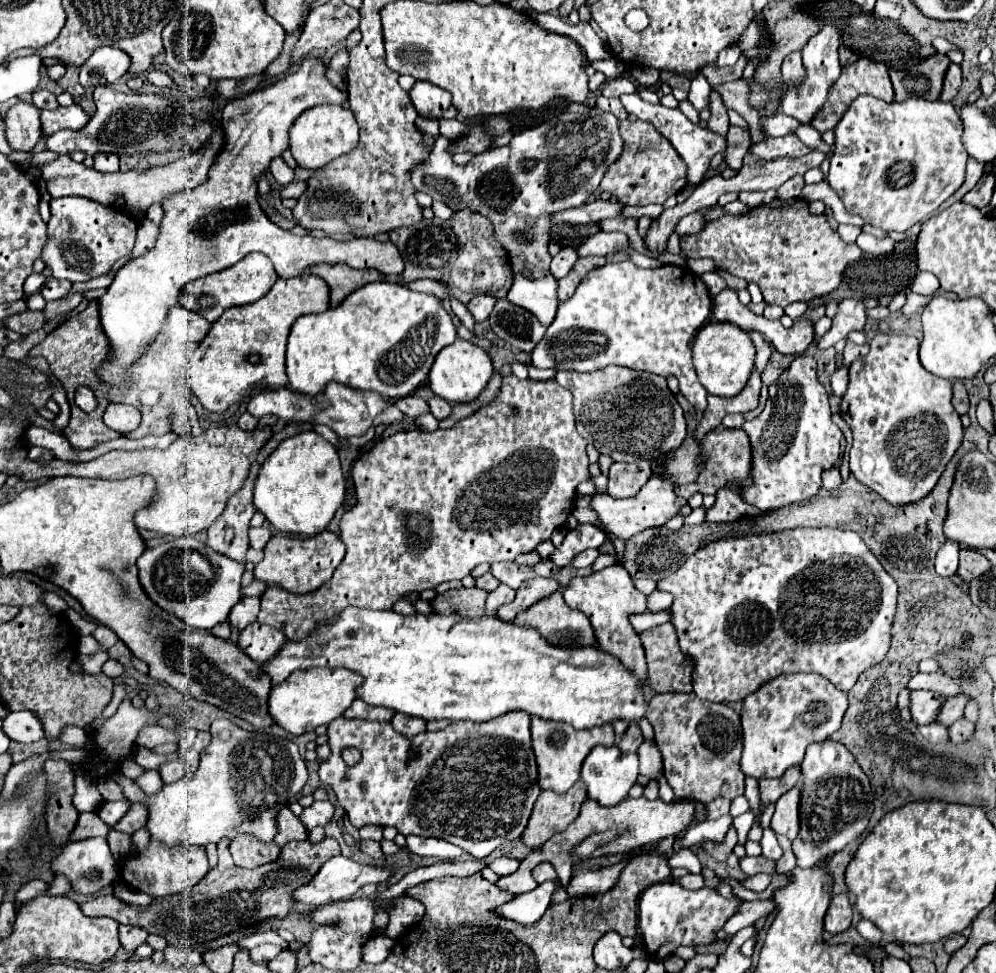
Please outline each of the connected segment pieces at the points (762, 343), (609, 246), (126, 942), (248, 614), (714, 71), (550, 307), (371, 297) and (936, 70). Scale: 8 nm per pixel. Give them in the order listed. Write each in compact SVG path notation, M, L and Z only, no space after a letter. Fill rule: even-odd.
M750 332L750 338L752 338L754 346L756 346L756 372L762 374L766 364L768 364L768 360L770 360L772 350L770 350L770 344L758 332Z
M598 232L590 236L580 248L578 256L610 256L628 246L628 238L620 232Z
M120 926L120 946L128 952L134 952L140 944L144 944L148 938L148 932L142 928L132 928L132 926Z
M242 598L240 604L236 604L236 608L232 608L230 612L230 626L244 630L246 626L256 622L258 616L258 608L260 608L260 598Z
M740 58L732 68L704 68L704 76L708 80L708 84L722 84L722 82L732 82L738 80L742 76L742 70L746 66L746 58Z
M596 108L582 114L560 112L542 124L516 132L510 144L476 154L466 166L452 162L450 144L450 138L438 136L430 158L412 172L412 184L454 212L468 208L486 216L494 226L494 238L508 250L514 274L508 300L528 308L544 326L552 324L558 308L556 278L548 270L552 214L582 206L598 188L604 168L620 156L622 140L616 116ZM514 234L524 234L526 242L518 242Z
M378 280L352 292L340 308L330 308L324 314L306 314L294 322L286 348L288 388L316 396L328 382L338 382L358 390L376 390L386 398L404 398L428 378L436 354L454 340L456 328L448 312L442 308L440 298L434 294L414 292L408 286L400 286L390 280Z
M932 54L920 64L912 64L908 72L892 72L890 68L896 102L904 102L908 98L924 98L930 102L938 100L948 66L950 60L944 54Z

